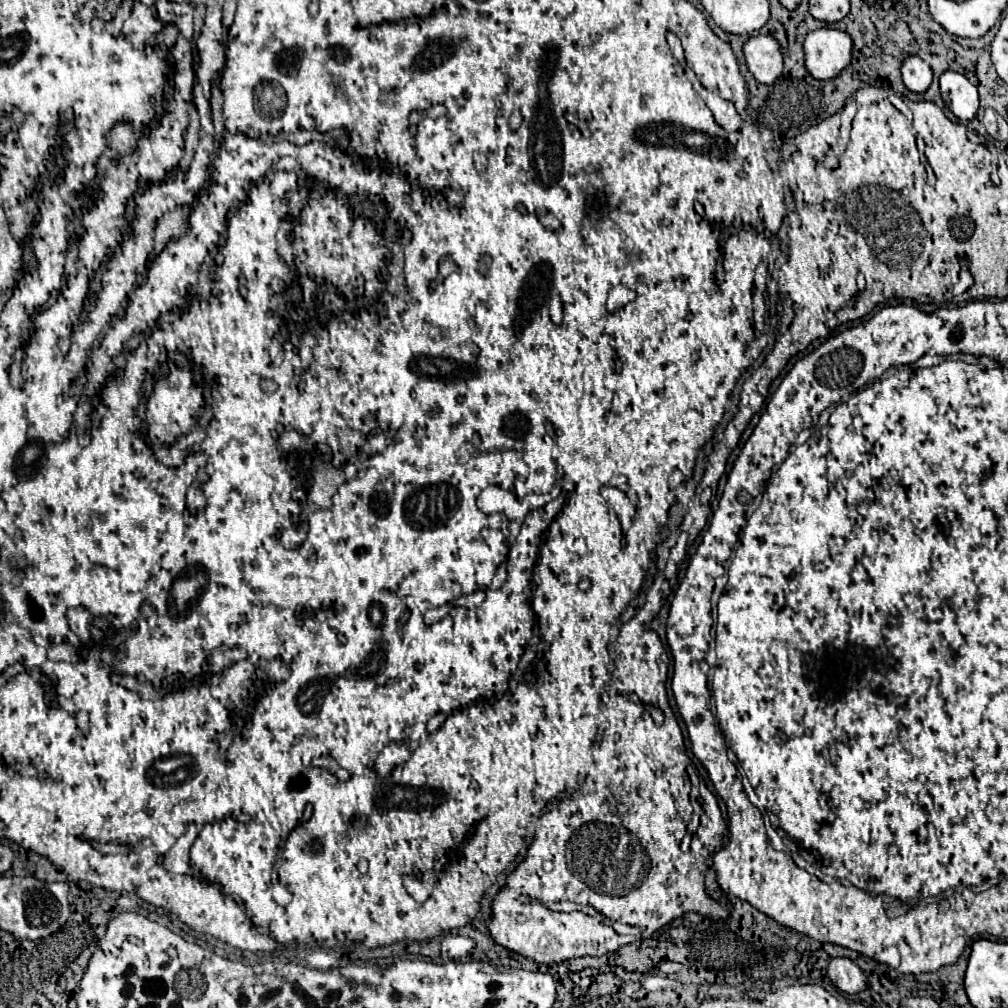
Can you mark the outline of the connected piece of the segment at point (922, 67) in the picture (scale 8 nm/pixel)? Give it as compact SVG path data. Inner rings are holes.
M912 54L902 62L902 80L908 90L922 94L932 84L932 70L920 56Z

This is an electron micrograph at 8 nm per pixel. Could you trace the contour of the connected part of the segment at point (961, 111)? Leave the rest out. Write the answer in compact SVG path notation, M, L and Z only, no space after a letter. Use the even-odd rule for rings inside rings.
M946 70L940 76L940 92L942 92L942 98L946 98L946 104L956 118L972 120L976 116L978 90L966 76L954 70Z

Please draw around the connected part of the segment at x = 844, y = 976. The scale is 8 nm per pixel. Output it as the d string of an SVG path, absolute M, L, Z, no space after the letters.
M837 957L831 959L828 966L828 974L830 974L830 980L842 992L848 992L848 994L862 992L868 986L868 976L850 958Z

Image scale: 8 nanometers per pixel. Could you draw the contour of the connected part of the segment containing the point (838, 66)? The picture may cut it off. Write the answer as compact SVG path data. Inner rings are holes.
M818 28L808 32L804 40L806 70L816 80L836 78L852 60L852 40L846 32Z

